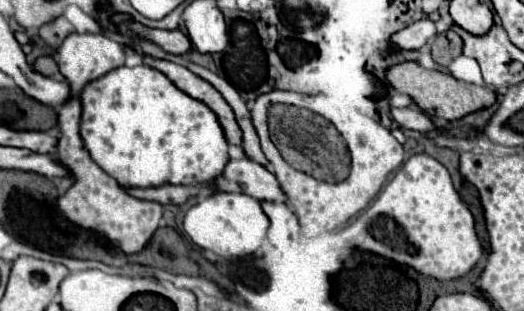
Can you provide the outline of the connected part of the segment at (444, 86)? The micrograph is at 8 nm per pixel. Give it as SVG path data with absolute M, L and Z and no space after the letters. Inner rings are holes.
M405 61L405 63L391 65L385 75L387 75L387 81L393 89L409 95L417 103L419 109L423 109L425 113L429 113L433 117L439 117L439 119L447 119L447 121L461 119L467 113L473 113L481 107L489 107L489 105L495 103L495 91L493 89L479 87L479 85L469 85L465 81L455 79L449 73L425 69L417 61Z

